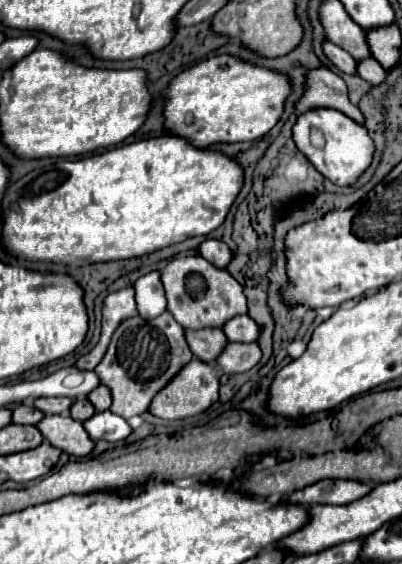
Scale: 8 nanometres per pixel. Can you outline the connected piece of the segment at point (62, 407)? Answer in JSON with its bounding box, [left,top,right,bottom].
[33,397,71,415]

